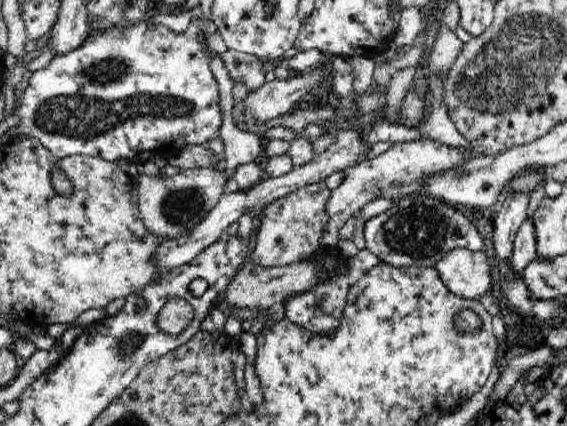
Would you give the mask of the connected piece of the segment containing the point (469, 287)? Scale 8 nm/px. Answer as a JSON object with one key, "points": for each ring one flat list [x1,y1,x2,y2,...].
{"points":[[456,247,445,252,434,265,440,280,455,296,477,299,492,287,486,254]]}

